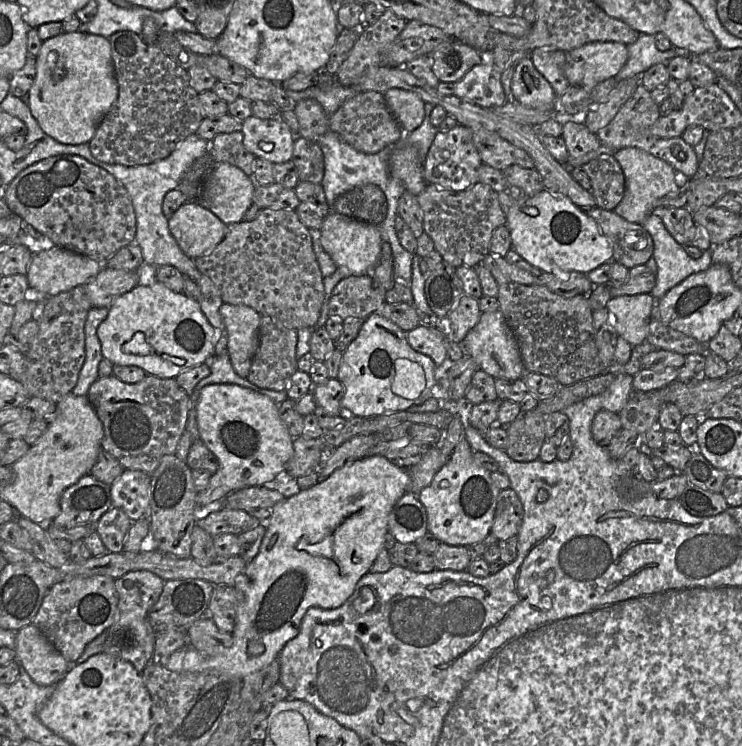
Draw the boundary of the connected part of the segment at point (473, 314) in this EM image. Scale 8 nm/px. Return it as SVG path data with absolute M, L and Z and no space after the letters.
M462 295L456 307L450 312L450 331L455 342L460 343L478 323L482 312L478 299Z

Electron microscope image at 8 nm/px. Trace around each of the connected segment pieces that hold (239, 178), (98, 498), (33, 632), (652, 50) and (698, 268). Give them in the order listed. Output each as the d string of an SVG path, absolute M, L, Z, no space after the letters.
M227 162L214 163L196 202L213 212L226 225L238 223L243 221L246 211L253 204L255 187L253 178L236 166Z
M88 474L68 487L60 498L61 511L52 520L52 524L62 528L73 528L79 525L96 525L101 516L112 508L110 486Z
M33 624L17 631L16 657L20 666L40 686L57 685L70 664Z
M640 34L637 41L628 46L628 60L620 72L614 77L617 81L630 78L636 74L644 73L655 64L667 64L676 57L676 49L671 48L667 51L659 51L656 47L655 35Z
M650 214L642 225L653 239L653 256L646 265L656 275L656 285L651 291L656 300L690 275L705 271L712 265L712 244L700 258L693 259L671 236L660 216Z

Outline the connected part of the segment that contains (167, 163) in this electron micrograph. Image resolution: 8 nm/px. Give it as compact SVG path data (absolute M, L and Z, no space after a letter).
M193 133L181 141L168 157L150 164L126 169L121 164L108 164L99 161L99 167L113 175L125 187L130 196L136 217L134 241L141 249L144 264L155 267L171 265L177 268L183 276L188 276L193 281L198 281L201 274L195 267L194 259L187 257L181 251L170 233L168 218L163 213L162 203L167 192L178 188L183 174L193 162L208 154L210 144L210 141Z

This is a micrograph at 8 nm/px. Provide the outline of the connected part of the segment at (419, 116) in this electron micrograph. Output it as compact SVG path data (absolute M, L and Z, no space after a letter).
M391 88L383 93L387 107L405 133L418 128L424 119L424 101L415 92Z

